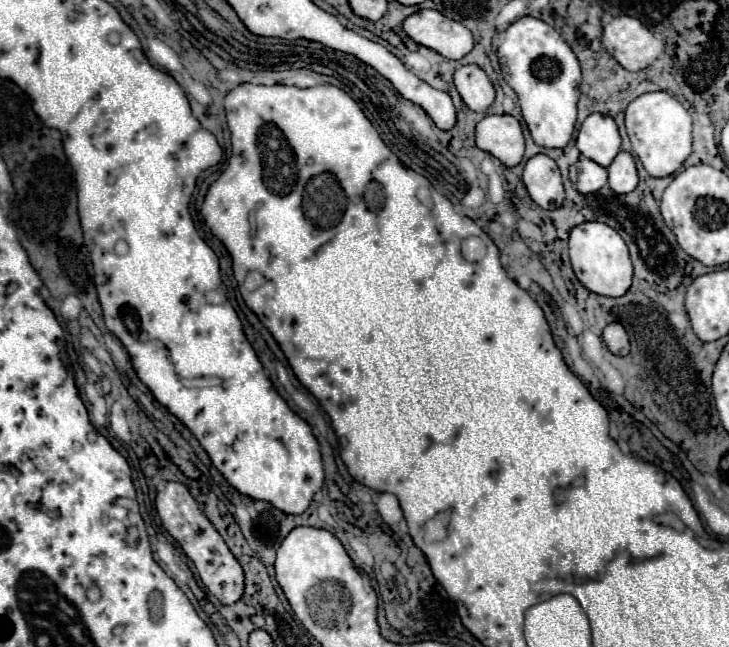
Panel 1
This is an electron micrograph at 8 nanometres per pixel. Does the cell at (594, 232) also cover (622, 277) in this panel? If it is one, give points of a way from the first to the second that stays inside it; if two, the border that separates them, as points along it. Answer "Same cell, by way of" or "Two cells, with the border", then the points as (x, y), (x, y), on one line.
Same cell, by way of (609, 271)

